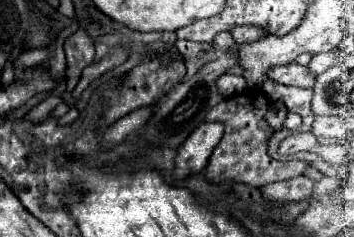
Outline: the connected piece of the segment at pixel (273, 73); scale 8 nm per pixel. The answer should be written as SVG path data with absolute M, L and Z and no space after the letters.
M299 63L271 69L269 79L277 81L281 85L295 85L295 87L303 87L303 89L311 89L317 83L317 75L313 75L307 67L303 67Z

